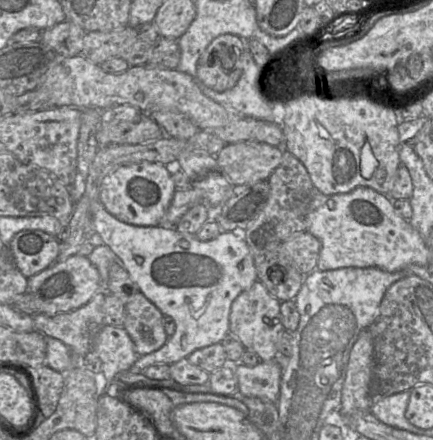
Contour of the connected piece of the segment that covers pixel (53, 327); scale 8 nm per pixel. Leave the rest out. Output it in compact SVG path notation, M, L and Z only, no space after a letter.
M99 290L87 304L69 312L32 316L35 331L61 341L72 353L84 357L92 350L95 336L105 325L103 304L106 294L109 294L106 290Z

